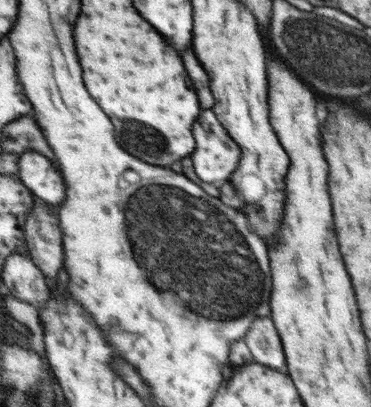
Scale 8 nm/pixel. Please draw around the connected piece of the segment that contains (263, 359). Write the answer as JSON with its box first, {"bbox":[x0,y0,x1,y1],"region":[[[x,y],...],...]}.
{"bbox":[244,316,287,373],"region":[[[269,316],[253,321],[251,329],[245,334],[244,343],[253,355],[255,362],[271,369],[287,373],[287,362],[280,335]]]}

